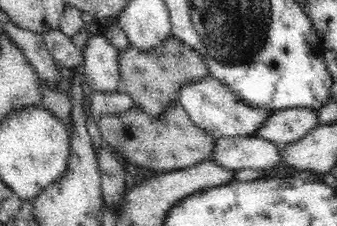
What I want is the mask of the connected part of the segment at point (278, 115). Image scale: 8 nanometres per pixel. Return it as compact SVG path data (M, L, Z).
M306 108L274 111L253 136L278 146L287 145L304 138L310 130L320 125L317 119L318 111Z

